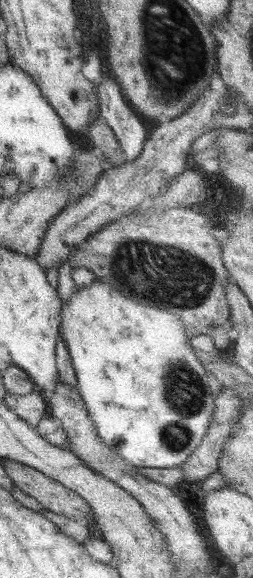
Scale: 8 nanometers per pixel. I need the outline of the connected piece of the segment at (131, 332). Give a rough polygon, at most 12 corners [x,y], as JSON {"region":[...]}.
{"region":[[93,280],[59,325],[102,443],[181,467],[216,379],[180,317]]}

